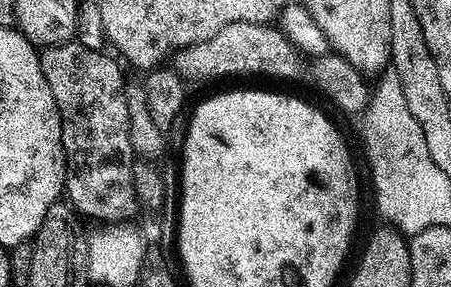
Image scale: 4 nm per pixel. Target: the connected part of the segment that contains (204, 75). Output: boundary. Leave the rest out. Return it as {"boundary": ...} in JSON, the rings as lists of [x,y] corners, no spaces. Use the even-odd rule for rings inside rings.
{"boundary":[[[232,23],[215,37],[186,47],[180,52],[180,70],[190,71],[201,79],[217,79],[220,75],[270,75],[273,79],[297,79],[305,71],[306,56],[292,43],[280,26],[268,23]]]}

